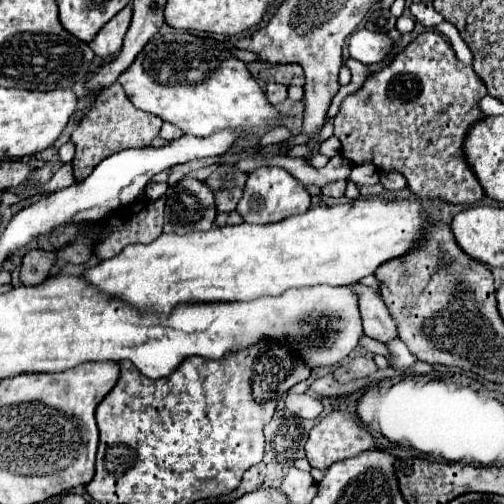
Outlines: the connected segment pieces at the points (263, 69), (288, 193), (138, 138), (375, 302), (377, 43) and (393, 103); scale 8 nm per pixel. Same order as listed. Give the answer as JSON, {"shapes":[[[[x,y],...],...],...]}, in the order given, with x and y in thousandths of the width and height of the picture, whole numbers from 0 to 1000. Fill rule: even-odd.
{"shapes":[[[[526,121],[490,125],[494,145],[526,165],[558,165],[558,169],[605,169],[605,149],[593,129],[538,129]]],[[[514,331],[494,343],[486,383],[470,407],[470,419],[490,442],[550,442],[577,427],[605,423],[613,411],[617,387],[609,383],[605,367],[597,367],[577,343],[558,331]]],[[[224,165],[216,173],[208,173],[185,212],[177,216],[177,224],[165,228],[165,236],[157,240],[153,256],[141,268],[141,280],[153,292],[149,315],[145,315],[145,339],[149,339],[149,355],[165,359],[188,331],[192,323],[200,323],[208,312],[256,296],[256,292],[296,292],[300,280],[312,272],[315,256],[319,256],[323,240],[300,224],[276,220],[248,188],[244,173],[236,165]]],[[[716,562],[700,565],[704,577],[712,581],[712,613],[716,613],[716,629],[720,629],[720,653],[724,665],[760,681],[772,681],[780,673],[788,673],[788,645],[776,633],[756,585],[744,581],[744,573],[724,569]]],[[[712,58],[692,73],[692,105],[700,117],[720,129],[744,129],[768,117],[780,97],[780,81],[768,65],[744,65],[728,58]]],[[[843,62],[827,69],[800,101],[792,101],[780,113],[780,125],[736,145],[712,181],[685,192],[669,232],[661,236],[661,268],[677,280],[685,315],[704,327],[736,319],[752,331],[752,339],[792,339],[804,347],[812,375],[827,391],[871,391],[887,403],[942,407],[958,391],[958,371],[923,315],[919,280],[931,256],[962,236],[950,216],[950,196],[962,188],[962,165],[950,149],[942,149],[938,133],[915,125],[875,69],[863,62]]]]}

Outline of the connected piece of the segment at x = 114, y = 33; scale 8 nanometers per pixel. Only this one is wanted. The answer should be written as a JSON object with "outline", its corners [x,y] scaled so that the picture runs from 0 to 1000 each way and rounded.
{"outline":[[[260,6],[252,10],[252,18],[244,18],[244,26],[232,26],[224,42],[216,42],[196,65],[192,73],[181,81],[181,97],[188,109],[196,109],[200,117],[216,121],[232,109],[232,101],[240,101],[244,89],[244,73],[256,58],[260,46]]]}

